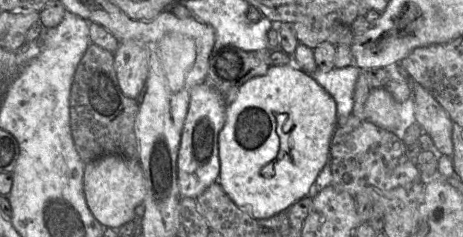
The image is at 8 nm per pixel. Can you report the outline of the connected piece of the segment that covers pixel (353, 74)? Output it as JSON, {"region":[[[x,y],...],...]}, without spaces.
{"region":[[[355,64],[329,71],[316,71],[310,76],[321,85],[334,99],[337,111],[337,125],[352,114],[354,106],[354,88],[362,70]]]}

